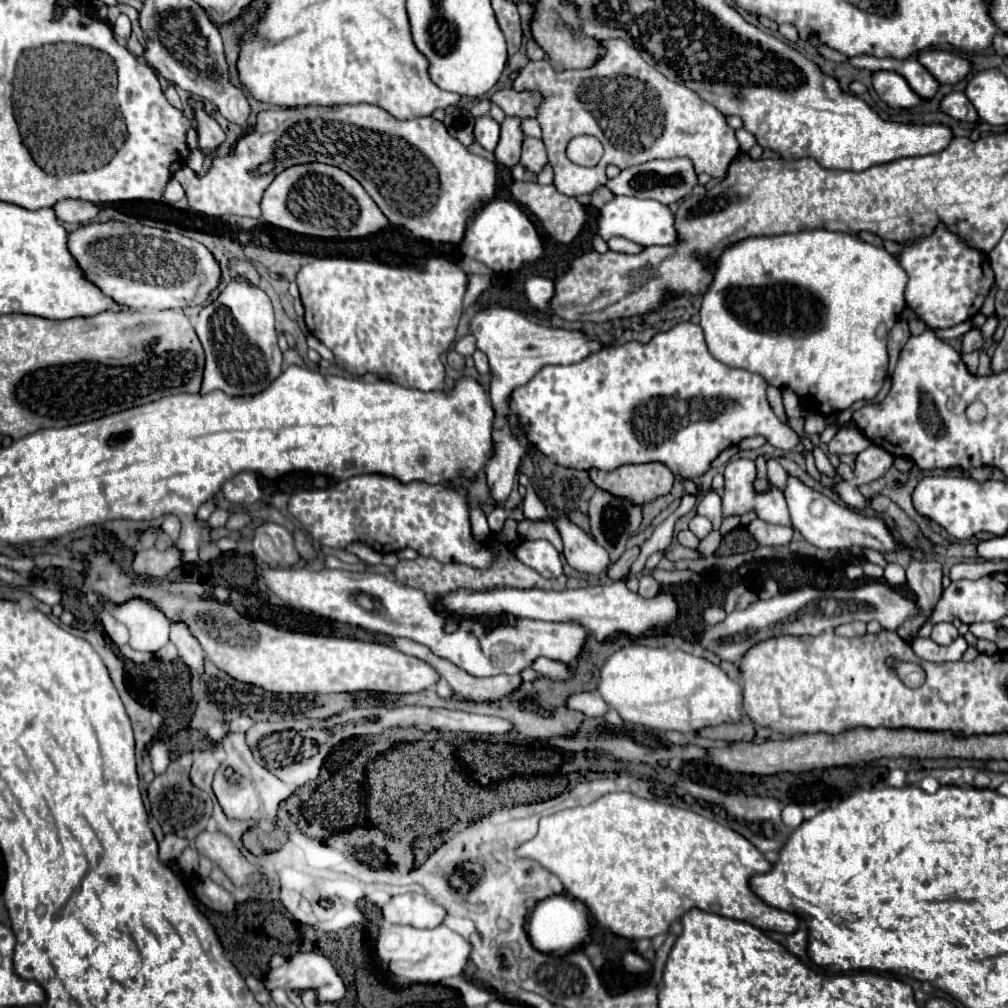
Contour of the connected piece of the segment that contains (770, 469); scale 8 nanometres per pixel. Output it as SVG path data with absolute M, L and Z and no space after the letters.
M767 460L767 476L769 480L783 490L785 486L785 478L787 478L787 472L783 470L783 466L777 462L777 460Z

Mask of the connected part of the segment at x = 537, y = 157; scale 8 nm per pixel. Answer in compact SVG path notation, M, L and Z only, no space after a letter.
M525 138L521 146L521 166L525 166L529 172L541 172L541 168L547 164L547 150L543 140L539 138Z

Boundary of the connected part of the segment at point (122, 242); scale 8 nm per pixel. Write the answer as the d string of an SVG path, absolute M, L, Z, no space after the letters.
M109 220L79 226L69 232L67 250L89 282L119 306L133 310L183 310L187 306L203 304L221 278L219 262L201 242L179 232L141 224Z

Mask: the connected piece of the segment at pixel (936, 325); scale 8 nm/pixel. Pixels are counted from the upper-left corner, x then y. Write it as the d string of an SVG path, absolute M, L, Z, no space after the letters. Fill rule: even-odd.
M937 224L929 236L905 242L901 242L903 250L895 258L909 276L905 302L911 306L917 318L933 330L951 328L973 318L981 310L989 290L995 284L995 274L991 270L987 254L971 248L963 238L949 232L945 224ZM905 242L915 244L905 248Z

